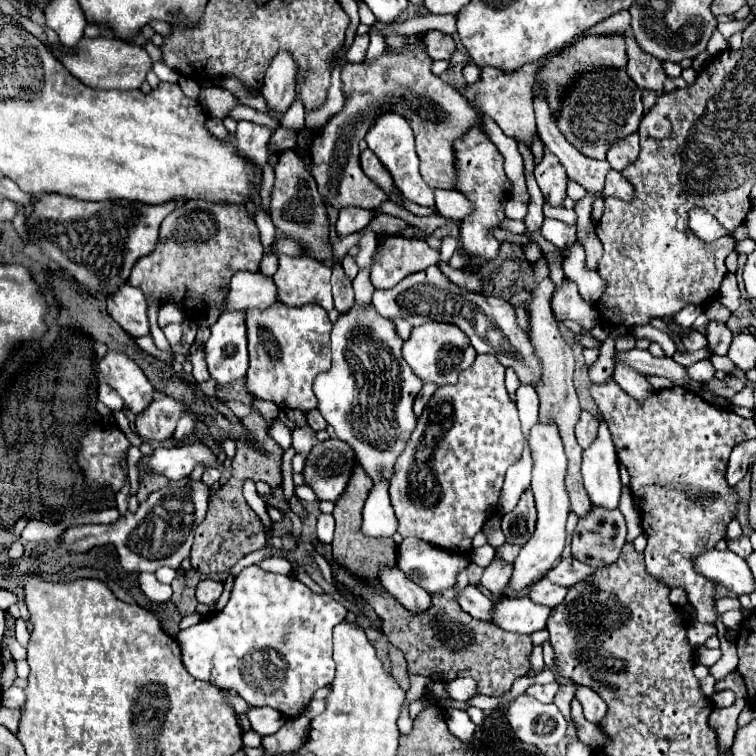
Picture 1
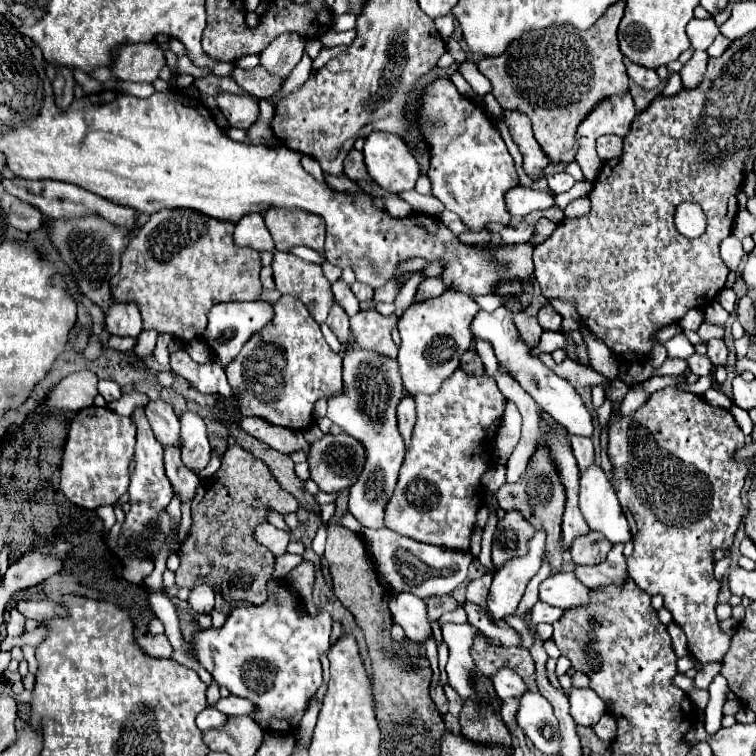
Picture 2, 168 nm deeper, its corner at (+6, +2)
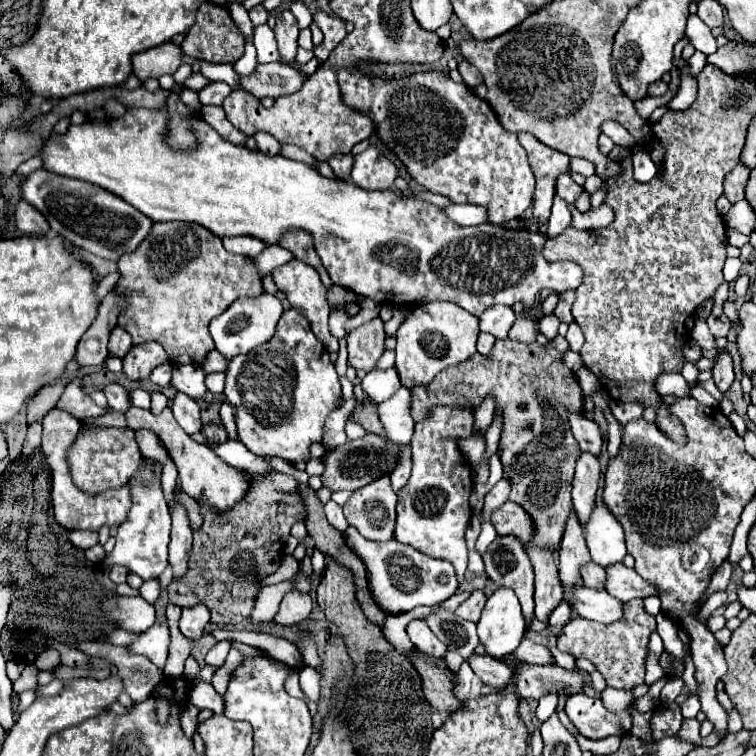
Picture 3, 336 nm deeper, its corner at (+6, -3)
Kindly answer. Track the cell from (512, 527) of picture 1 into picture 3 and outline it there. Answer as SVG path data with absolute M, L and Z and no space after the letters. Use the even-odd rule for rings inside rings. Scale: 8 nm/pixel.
M500 535L484 553L486 575L500 587L512 587L520 599L526 625L534 619L534 571L518 537Z

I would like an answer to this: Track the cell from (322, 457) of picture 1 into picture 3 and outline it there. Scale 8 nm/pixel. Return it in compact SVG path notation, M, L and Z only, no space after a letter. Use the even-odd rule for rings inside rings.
M364 435L362 439L346 441L344 445L326 451L322 461L324 461L324 473L322 473L324 487L328 487L330 491L342 491L342 489L356 491L394 469L394 443L382 441L378 435Z

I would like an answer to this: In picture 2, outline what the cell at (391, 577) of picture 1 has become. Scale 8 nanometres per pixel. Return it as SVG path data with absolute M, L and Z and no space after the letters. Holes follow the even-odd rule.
M404 592L404 594L392 596L390 612L392 612L392 620L404 628L410 640L424 644L432 636L432 628L426 616L426 604L414 594Z

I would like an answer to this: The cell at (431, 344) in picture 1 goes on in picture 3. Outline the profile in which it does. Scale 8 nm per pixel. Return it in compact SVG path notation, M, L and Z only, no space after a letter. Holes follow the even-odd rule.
M434 301L422 307L412 307L396 333L396 371L402 385L412 389L432 383L440 371L474 355L478 333L478 317L462 311L456 303Z

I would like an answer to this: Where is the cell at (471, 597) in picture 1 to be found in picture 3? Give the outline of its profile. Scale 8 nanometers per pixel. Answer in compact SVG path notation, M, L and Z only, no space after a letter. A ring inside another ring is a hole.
M528 637L522 639L522 645L518 645L518 649L514 651L514 657L518 657L518 661L536 663L536 665L548 665L552 661L550 651L544 645L530 641Z

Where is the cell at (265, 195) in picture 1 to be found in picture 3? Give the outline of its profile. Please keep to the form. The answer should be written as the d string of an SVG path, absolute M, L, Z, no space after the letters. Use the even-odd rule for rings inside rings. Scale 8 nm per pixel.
M292 259L290 263L282 265L282 267L276 267L272 271L272 277L274 277L274 283L276 287L288 297L290 305L294 309L298 309L308 321L310 321L310 327L314 331L314 335L328 347L332 343L332 335L328 331L328 315L330 315L330 305L328 305L328 289L324 287L324 283L320 281L320 275L314 267L298 261L298 259Z

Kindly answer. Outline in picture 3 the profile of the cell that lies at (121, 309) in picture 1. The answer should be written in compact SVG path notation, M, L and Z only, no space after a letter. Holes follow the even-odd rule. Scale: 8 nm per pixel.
M114 327L112 333L110 333L110 343L108 343L108 351L116 357L124 357L132 347L132 339L130 339L130 333L128 331L122 331L122 327Z

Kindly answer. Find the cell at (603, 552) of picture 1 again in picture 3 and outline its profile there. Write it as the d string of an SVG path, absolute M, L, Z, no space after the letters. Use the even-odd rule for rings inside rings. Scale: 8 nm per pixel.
M594 561L584 563L580 567L580 573L582 573L582 583L586 587L594 587L594 589L602 589L604 587L606 571L604 571L604 567L598 567L598 563L594 563Z

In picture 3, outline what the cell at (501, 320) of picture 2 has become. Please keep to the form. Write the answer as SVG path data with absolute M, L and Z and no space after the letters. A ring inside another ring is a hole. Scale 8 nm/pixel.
M570 411L568 415L570 429L574 433L574 439L578 441L582 451L590 451L592 455L598 455L602 449L602 433L594 421L590 421L586 415L578 415L576 411Z

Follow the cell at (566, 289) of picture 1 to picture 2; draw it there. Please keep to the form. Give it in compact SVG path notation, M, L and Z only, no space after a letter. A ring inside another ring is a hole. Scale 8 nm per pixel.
M544 306L540 312L538 312L538 322L544 330L554 330L558 332L560 330L560 324L562 324L562 316L552 308L552 306Z

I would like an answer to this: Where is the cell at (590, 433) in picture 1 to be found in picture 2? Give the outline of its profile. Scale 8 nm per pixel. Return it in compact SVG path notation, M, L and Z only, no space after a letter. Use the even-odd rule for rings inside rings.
M570 436L570 446L574 450L574 458L578 462L580 472L588 470L594 464L594 446L590 438L582 438L582 436Z

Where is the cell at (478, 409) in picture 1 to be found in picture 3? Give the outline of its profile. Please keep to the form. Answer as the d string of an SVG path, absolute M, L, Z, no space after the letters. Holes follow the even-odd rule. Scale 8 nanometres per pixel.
M470 405L432 407L426 417L416 423L410 441L412 475L406 487L398 491L394 529L396 541L412 545L430 557L448 559L456 569L460 585L466 581L464 571L468 563L468 549L464 533L472 517L470 493L474 489L474 481L472 467L466 463L458 447L458 439L466 439L470 435L474 435L474 409Z

